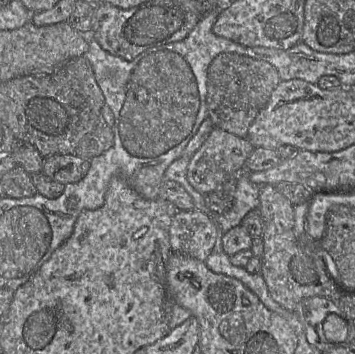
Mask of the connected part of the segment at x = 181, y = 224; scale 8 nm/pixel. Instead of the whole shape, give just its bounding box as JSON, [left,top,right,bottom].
[169,211,218,261]

